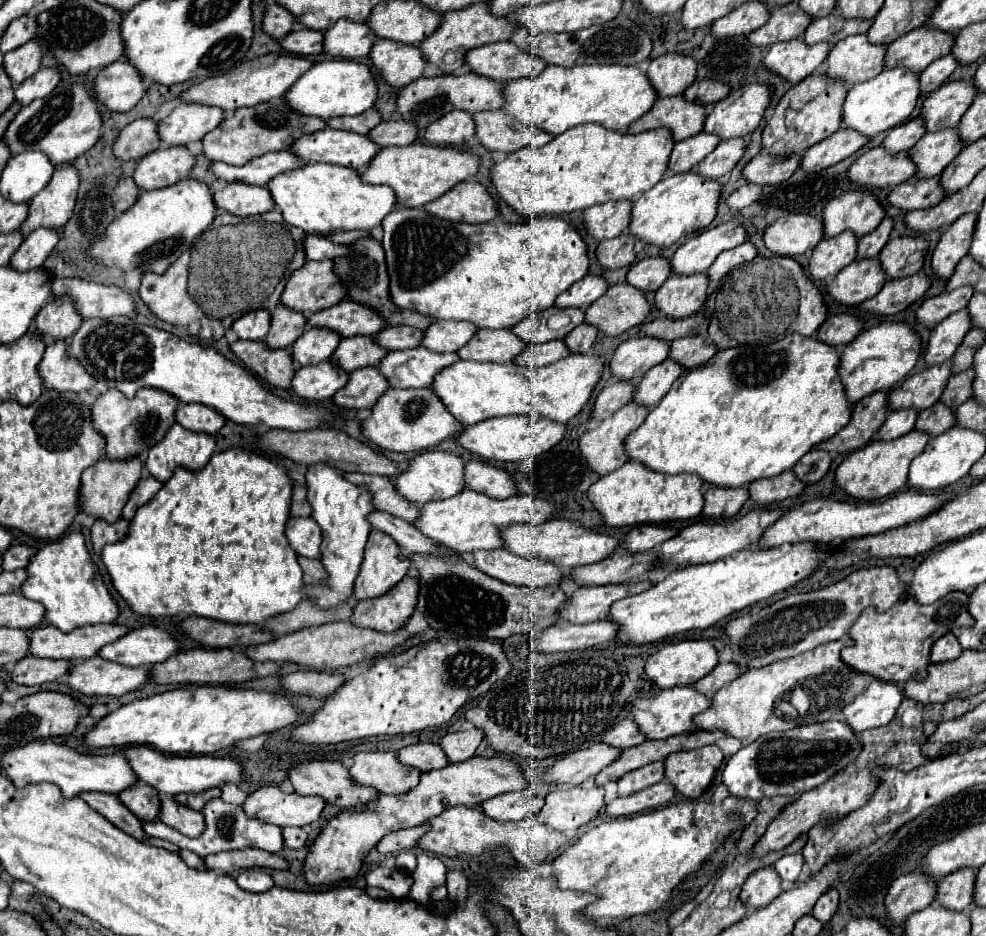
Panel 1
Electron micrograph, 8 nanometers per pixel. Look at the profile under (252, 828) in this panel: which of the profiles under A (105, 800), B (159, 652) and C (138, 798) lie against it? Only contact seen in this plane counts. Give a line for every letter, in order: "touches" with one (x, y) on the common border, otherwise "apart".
A: touches (144, 830)
B: apart
C: touches (150, 820)

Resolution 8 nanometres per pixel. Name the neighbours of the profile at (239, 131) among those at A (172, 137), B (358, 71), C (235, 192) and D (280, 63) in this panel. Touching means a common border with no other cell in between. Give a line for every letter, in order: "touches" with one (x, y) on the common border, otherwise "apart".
A: touches (214, 128)
B: touches (299, 113)
C: apart
D: touches (253, 105)

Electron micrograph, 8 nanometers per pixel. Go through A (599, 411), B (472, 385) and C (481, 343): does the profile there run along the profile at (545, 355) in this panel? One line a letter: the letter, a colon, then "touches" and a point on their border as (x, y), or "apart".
A: apart
B: touches (541, 365)
C: touches (519, 353)

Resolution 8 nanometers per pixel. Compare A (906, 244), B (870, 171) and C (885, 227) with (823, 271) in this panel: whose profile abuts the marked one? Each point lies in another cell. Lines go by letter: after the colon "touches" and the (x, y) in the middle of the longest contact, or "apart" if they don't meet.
A: apart
B: apart
C: touches (856, 249)

